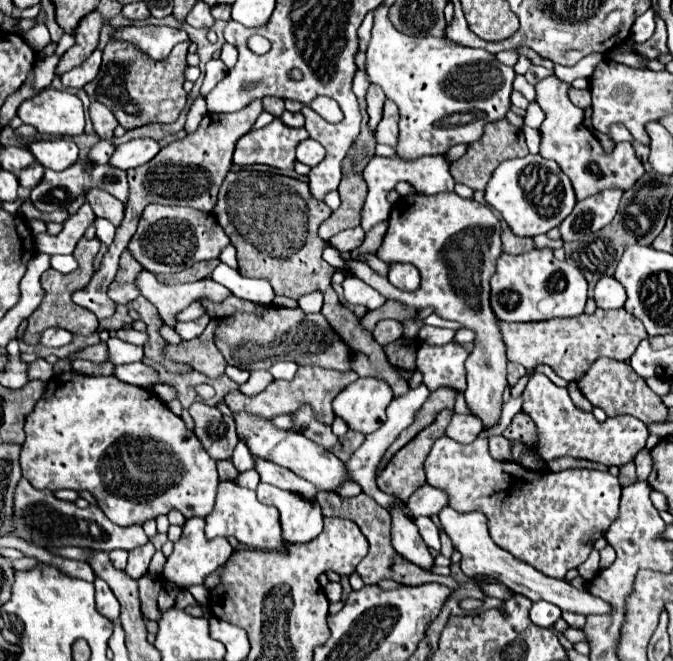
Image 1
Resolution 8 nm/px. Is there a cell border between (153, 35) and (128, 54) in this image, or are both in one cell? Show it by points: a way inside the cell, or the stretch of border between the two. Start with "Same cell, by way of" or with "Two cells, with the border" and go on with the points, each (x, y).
Two cells, with the border (112, 39), (126, 40), (138, 46), (153, 60), (164, 60), (177, 44), (191, 41)

